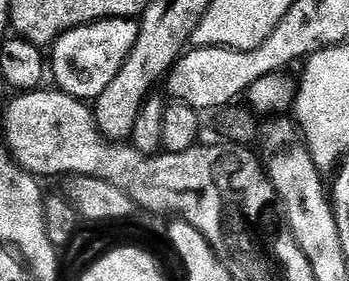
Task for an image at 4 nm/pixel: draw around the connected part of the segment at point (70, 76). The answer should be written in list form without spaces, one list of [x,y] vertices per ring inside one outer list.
[[[101,19],[63,33],[51,47],[51,63],[57,66],[56,86],[76,99],[96,101],[123,69],[123,61],[135,45],[138,26],[137,19]]]

